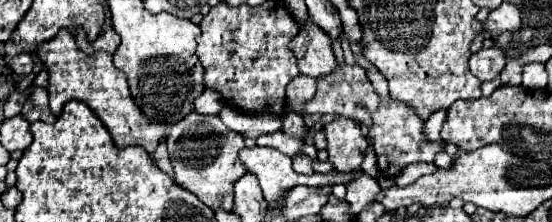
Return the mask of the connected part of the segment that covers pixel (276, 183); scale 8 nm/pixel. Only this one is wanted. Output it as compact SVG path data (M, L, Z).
M244 148L240 152L240 162L246 166L250 174L254 174L260 182L260 188L264 192L264 198L268 204L276 206L280 198L294 186L320 186L320 184L344 184L344 176L336 176L336 172L330 174L312 174L312 176L300 176L292 170L290 156L274 150L274 148Z

